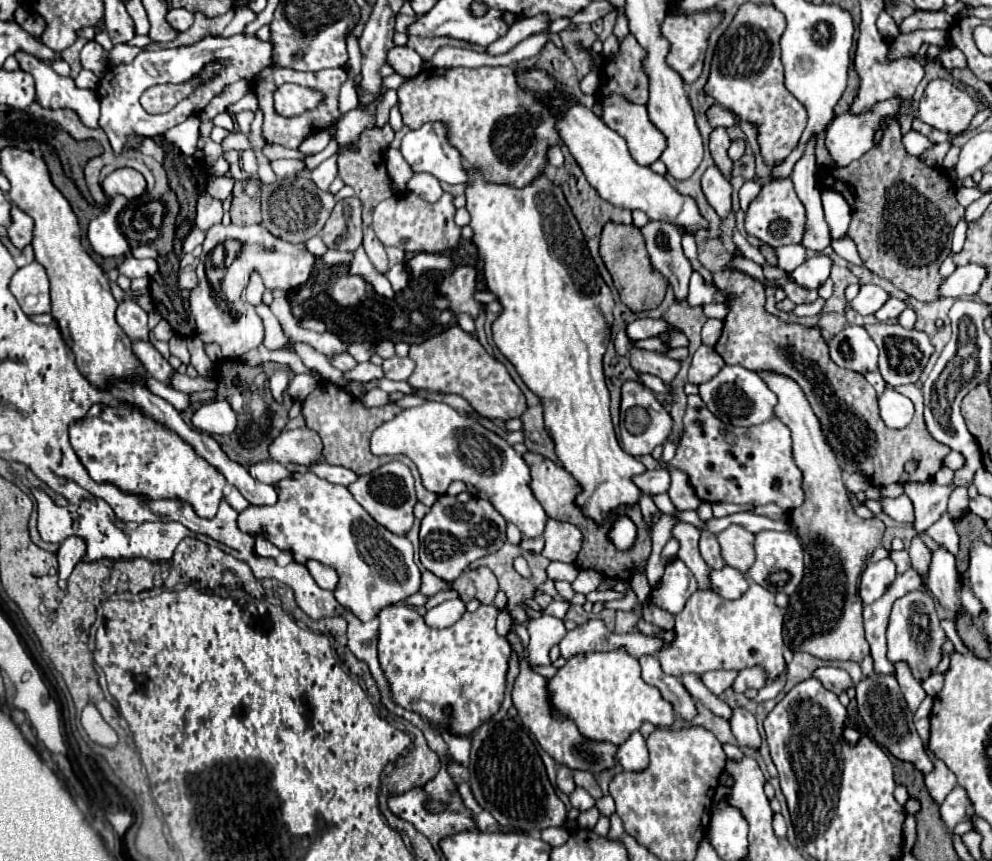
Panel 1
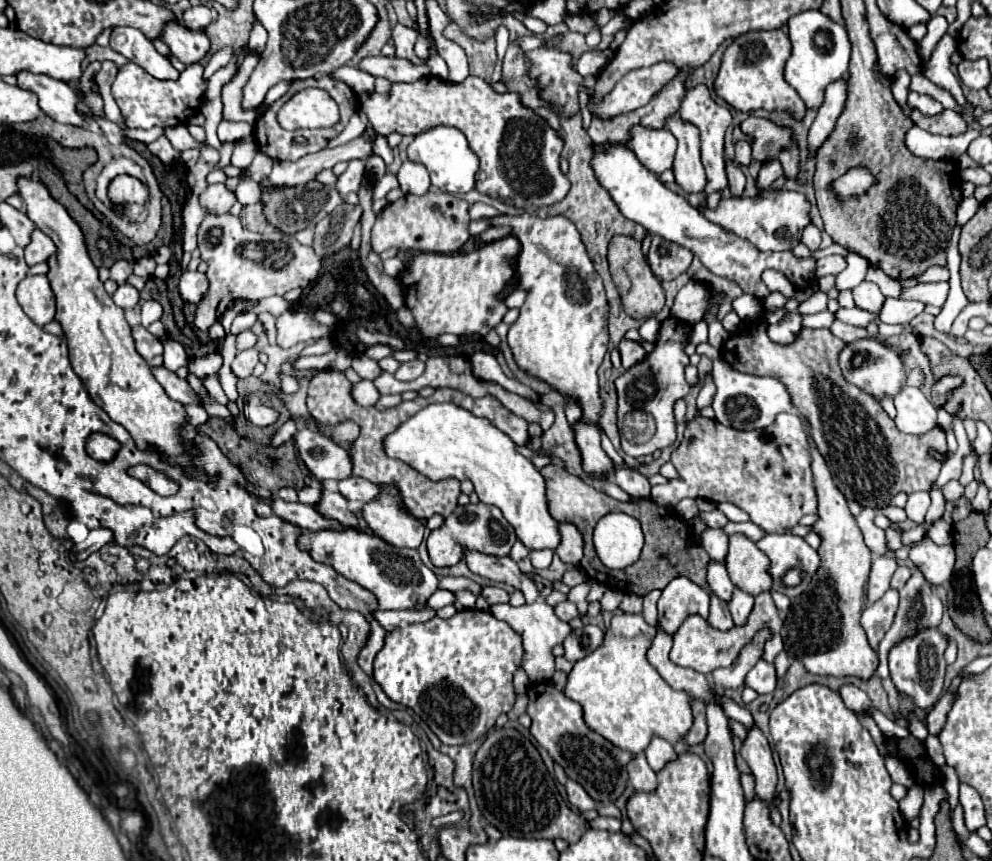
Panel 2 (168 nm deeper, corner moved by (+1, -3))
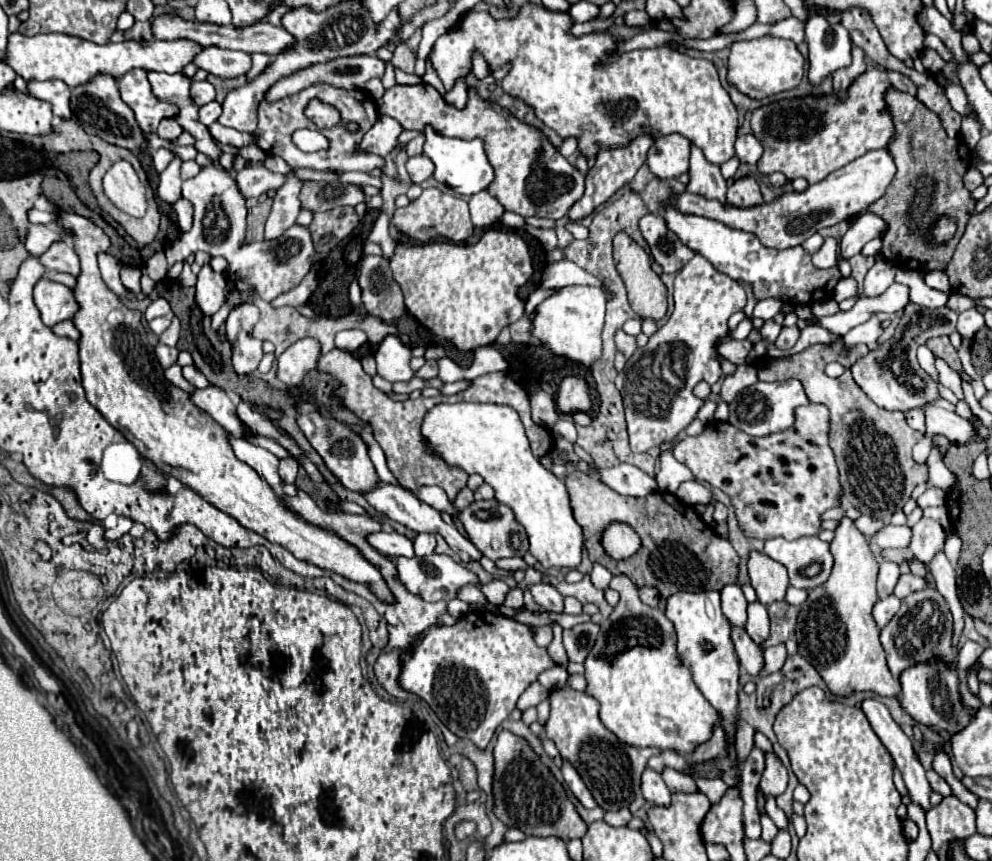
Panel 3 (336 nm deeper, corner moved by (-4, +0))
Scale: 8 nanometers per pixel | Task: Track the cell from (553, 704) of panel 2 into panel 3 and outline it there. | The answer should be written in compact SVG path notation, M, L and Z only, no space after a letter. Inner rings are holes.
M571 687L549 693L551 713L545 723L547 739L551 739L561 757L567 759L581 775L583 783L591 791L593 799L605 811L619 811L641 793L641 773L653 755L653 749L639 749L621 743L599 719L599 703L587 693L579 693Z

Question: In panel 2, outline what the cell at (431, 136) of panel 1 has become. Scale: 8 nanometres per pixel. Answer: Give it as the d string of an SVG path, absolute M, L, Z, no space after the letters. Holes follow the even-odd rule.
M436 126L434 130L422 132L414 138L414 142L408 146L408 158L412 162L420 162L428 168L432 184L438 186L442 192L448 194L466 194L476 184L476 172L478 172L478 156L472 152L472 148L466 142L466 136L460 130L448 128L448 126Z

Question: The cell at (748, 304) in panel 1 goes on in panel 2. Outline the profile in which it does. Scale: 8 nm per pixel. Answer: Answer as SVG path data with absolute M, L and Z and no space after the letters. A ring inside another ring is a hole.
M762 318L752 326L752 338L746 330L730 336L722 344L720 356L742 374L772 376L786 384L790 396L794 398L794 406L810 424L810 434L832 472L834 484L846 500L856 500L864 508L878 510L890 506L892 496L898 492L912 494L934 486L942 464L930 456L930 450L946 454L944 430L934 428L930 434L922 436L902 434L894 420L882 410L880 402L874 402L874 398L862 394L862 390L846 382L836 356L846 342L830 334L830 330L802 328L792 344L780 346L770 342L766 328L768 324ZM880 438L886 442L888 462L894 472L884 472L884 460L880 460Z

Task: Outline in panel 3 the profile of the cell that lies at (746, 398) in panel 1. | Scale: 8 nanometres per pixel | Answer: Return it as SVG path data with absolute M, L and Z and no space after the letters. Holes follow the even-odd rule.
M787 379L779 383L765 383L757 381L751 387L737 393L735 401L729 403L729 423L749 435L761 437L777 431L785 431L793 425L793 409L799 405L807 405L809 399L805 397L803 385L797 379Z

